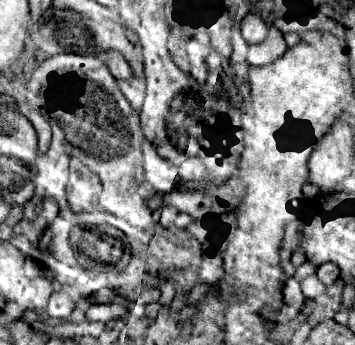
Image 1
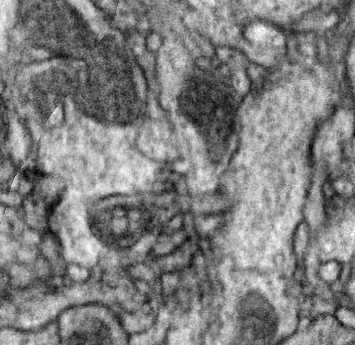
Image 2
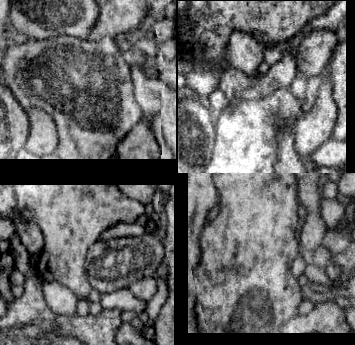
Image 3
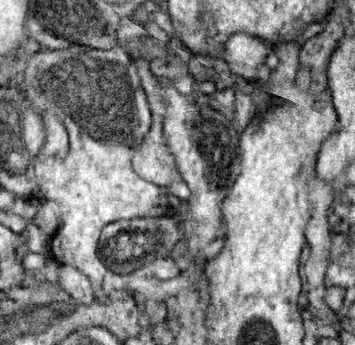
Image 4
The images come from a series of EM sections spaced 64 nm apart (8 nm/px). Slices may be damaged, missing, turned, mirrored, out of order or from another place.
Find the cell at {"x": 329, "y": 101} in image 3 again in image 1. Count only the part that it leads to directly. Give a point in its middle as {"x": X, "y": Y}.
{"x": 331, "y": 163}

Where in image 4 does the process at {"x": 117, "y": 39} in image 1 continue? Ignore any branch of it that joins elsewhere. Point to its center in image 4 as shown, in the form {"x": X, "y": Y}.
{"x": 71, "y": 5}

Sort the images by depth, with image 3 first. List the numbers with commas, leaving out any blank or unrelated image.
3, 4, 2, 1

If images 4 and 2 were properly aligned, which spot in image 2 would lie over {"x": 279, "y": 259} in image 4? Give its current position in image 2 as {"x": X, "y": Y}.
{"x": 274, "y": 235}

